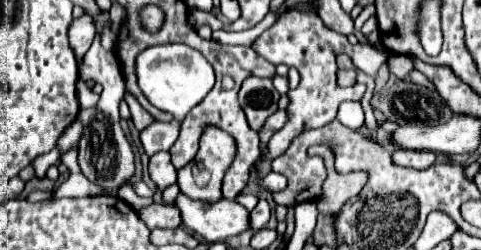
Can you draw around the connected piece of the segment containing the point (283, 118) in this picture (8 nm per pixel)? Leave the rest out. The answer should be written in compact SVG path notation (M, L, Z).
M279 110L279 112L275 112L273 116L269 116L269 118L267 118L267 124L263 126L263 132L259 132L261 144L267 146L267 142L271 140L271 136L273 136L277 130L281 130L285 124L287 124L287 112L285 112L285 110Z

